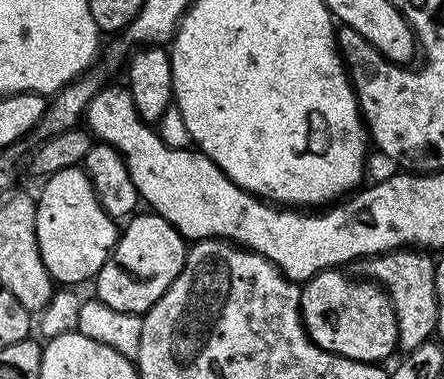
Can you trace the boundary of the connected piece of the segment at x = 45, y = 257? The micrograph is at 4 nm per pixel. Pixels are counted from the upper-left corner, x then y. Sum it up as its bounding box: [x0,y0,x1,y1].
[36,168,118,285]

